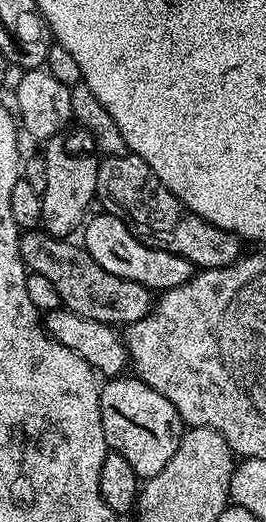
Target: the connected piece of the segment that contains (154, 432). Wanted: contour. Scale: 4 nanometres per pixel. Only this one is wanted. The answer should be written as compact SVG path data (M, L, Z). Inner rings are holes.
M135 377L109 378L100 388L100 412L109 451L126 457L130 469L144 481L162 473L166 461L174 457L186 430L174 405L170 405L162 393L150 389L150 385Z

